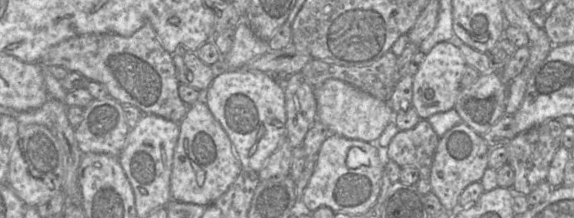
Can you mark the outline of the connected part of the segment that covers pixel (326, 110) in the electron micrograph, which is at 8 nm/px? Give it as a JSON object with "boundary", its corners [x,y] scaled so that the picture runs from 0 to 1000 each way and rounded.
{"boundary":[[[571,362],[547,408],[552,468],[552,546],[585,619],[655,656],[679,560],[686,560],[686,518],[678,477],[627,408],[587,362]]]}

